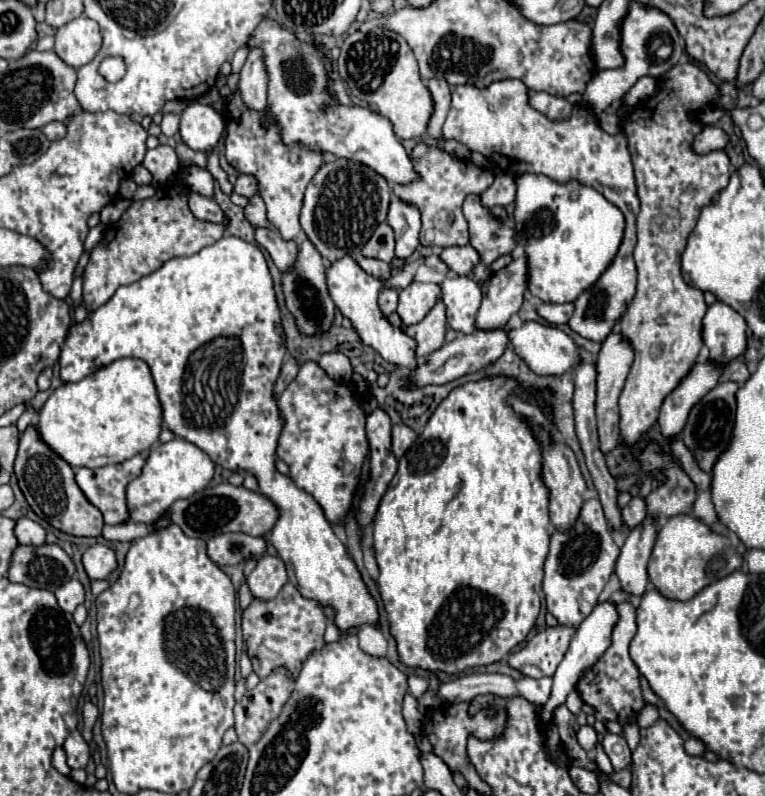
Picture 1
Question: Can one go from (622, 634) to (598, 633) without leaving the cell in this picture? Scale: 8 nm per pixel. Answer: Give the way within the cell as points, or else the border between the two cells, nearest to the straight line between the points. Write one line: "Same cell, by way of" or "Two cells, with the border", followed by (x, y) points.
Two cells, with the border (575, 690), (577, 681), (585, 674), (588, 668), (591, 668), (597, 662), (597, 659), (603, 655), (611, 644), (613, 627), (618, 621), (616, 605)

